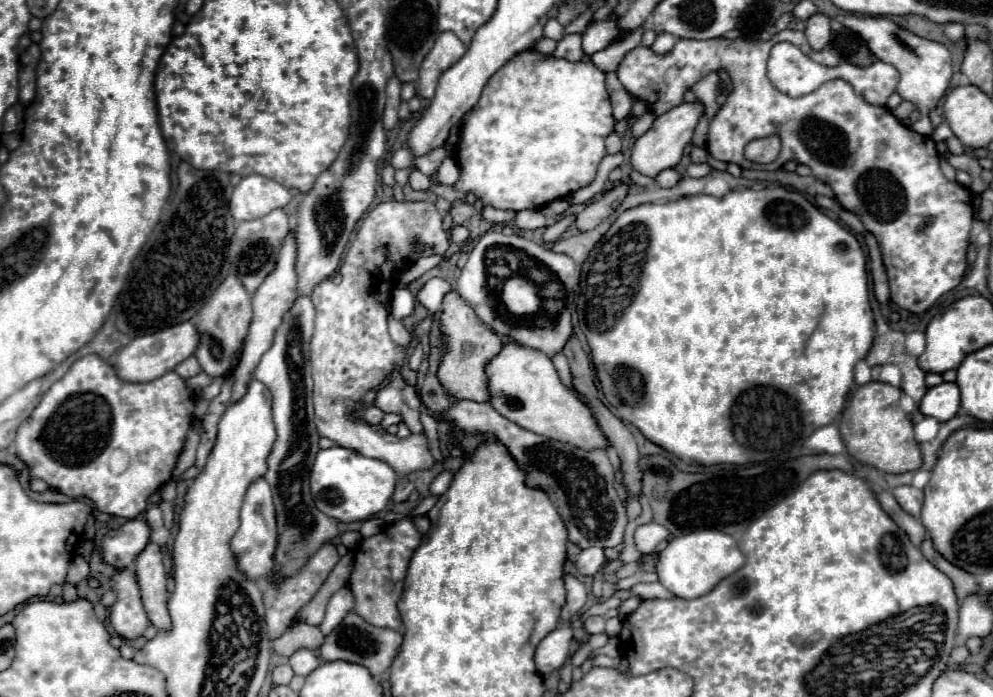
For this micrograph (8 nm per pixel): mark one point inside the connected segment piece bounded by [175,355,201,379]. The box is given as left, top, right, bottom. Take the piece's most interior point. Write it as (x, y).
(190, 368)

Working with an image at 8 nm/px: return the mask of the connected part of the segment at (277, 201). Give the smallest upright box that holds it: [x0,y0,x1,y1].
[229,175,291,221]

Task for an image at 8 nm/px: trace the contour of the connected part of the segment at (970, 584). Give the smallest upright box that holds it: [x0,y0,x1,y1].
[921,537,977,601]

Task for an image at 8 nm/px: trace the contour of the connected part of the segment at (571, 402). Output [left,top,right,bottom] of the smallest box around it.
[485,343,607,449]

